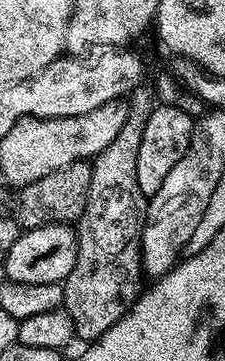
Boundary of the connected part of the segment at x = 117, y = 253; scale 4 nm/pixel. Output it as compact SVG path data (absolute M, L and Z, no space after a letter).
M138 88L127 102L128 114L122 131L97 157L91 158L86 211L82 211L75 226L78 259L74 259L74 271L62 282L62 308L74 319L76 336L84 343L97 341L114 323L121 321L142 289L140 236L148 198L142 195L142 187L138 187L138 147L142 143L142 131L146 131L146 119L150 119L154 108L153 90Z

